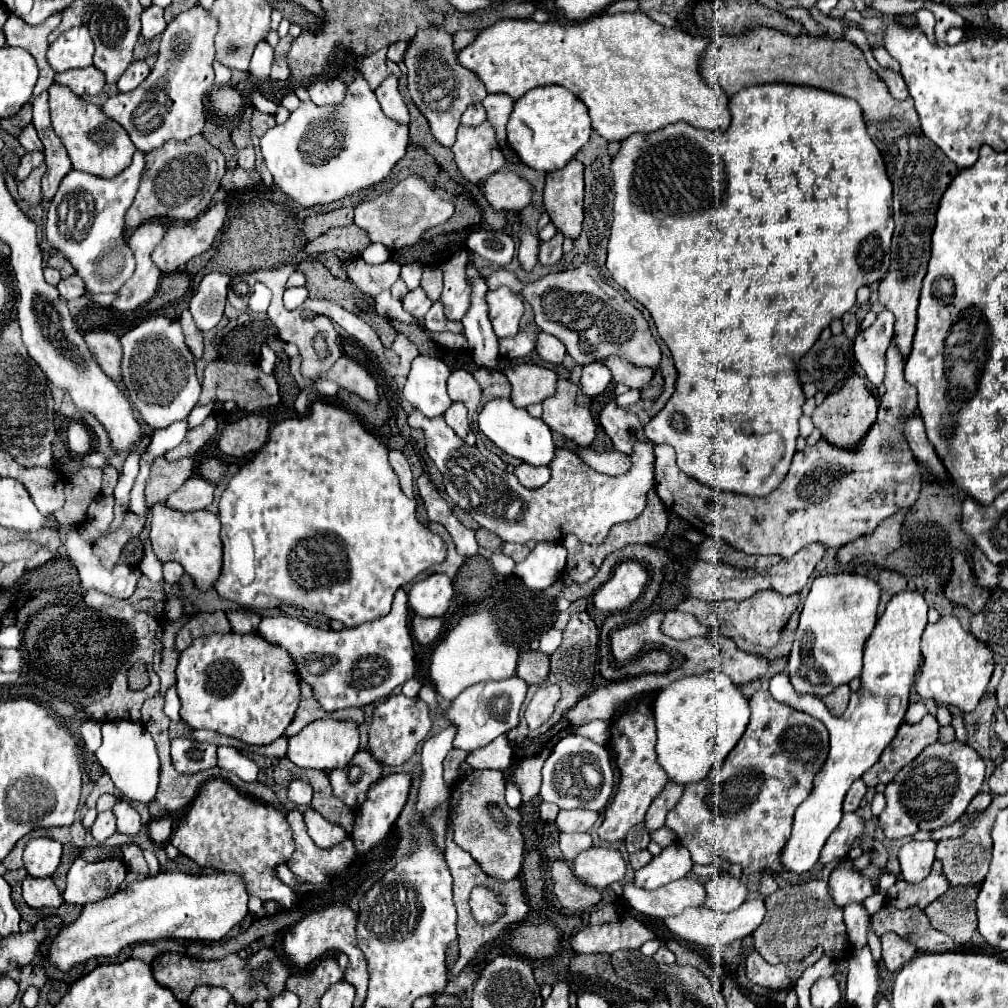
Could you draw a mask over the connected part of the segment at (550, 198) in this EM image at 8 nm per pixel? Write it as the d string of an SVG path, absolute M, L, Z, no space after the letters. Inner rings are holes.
M571 159L563 169L551 171L543 201L551 223L565 237L577 239L583 225L583 163Z

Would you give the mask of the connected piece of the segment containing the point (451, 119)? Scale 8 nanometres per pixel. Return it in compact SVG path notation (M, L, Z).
M441 27L417 31L417 37L409 41L409 47L405 51L405 65L409 69L407 89L413 103L427 117L435 139L441 145L451 147L455 143L455 133L461 123L463 111L469 105L481 103L487 97L485 85L481 85L481 79L475 73L469 73L469 69L457 65L457 49L453 47L453 35Z

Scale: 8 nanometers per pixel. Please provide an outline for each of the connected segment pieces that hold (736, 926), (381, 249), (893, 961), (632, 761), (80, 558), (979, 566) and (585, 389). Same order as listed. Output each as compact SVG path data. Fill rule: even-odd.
M749 899L737 911L731 911L731 913L721 913L721 911L715 911L709 907L691 907L691 909L685 909L685 913L681 913L681 915L667 917L665 925L669 927L671 933L679 935L685 941L713 947L713 945L727 945L735 939L743 939L743 937L751 935L761 925L765 911L767 909L765 909L763 899Z
M371 243L369 249L365 249L361 255L359 255L365 263L381 263L381 261L387 261L389 259L389 249L385 249L385 245L377 245L377 243Z
M897 933L881 935L881 947L883 947L883 965L889 971L901 969L905 961L917 955L917 947L911 941L905 941L903 937L899 937Z
M643 697L637 705L627 707L611 721L611 737L607 743L615 753L615 763L619 769L619 785L617 791L605 809L603 821L597 829L599 839L607 843L623 841L631 827L641 823L645 819L645 813L651 805L651 801L663 791L663 787L669 783L665 781L665 771L661 771L661 765L657 765L657 753L655 753L655 725L653 725L653 709L651 699Z
M79 531L67 533L65 547L87 591L95 589L119 599L129 599L133 595L137 581L141 577L141 571L137 567L131 567L131 571L129 571L129 565L115 565L113 569L105 569L99 563L99 559L93 555L91 545L79 535Z
M975 547L973 549L973 573L977 577L977 585L981 585L983 589L995 589L999 585L999 573L1001 567L989 563L987 557L983 557L983 553Z
M601 361L589 363L583 367L583 375L581 375L581 393L587 399L593 399L597 395L601 395L607 385L611 381L611 371L605 369L605 365Z

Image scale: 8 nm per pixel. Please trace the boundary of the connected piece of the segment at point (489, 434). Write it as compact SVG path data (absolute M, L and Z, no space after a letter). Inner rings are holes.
M501 397L501 399L491 399L489 403L485 403L481 413L479 413L479 429L501 451L521 459L523 463L529 463L529 465L535 465L535 467L537 465L549 465L553 455L555 455L551 429L545 425L545 421L531 417L527 413L527 409L515 407L511 399Z

